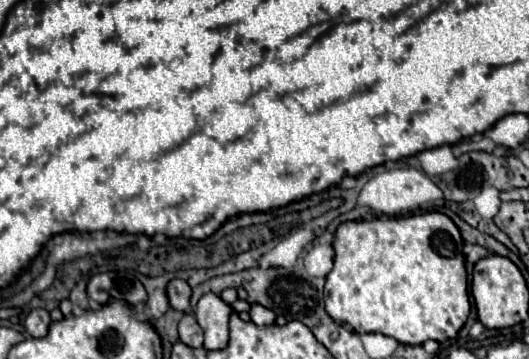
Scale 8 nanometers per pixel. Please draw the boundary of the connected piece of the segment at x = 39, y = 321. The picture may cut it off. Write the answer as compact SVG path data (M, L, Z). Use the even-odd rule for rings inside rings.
M34 309L26 317L24 327L26 327L28 335L32 335L32 337L44 337L48 333L50 323L52 323L52 319L50 319L50 315L48 315L46 309Z

